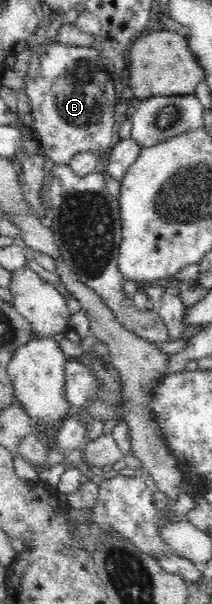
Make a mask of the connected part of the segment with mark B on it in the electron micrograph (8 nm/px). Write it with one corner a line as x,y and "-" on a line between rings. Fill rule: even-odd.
56,41
42,46
30,57
29,68
24,80
34,127
38,132
35,140
42,147
48,159
64,165
82,151
92,152
98,158
113,147
112,140
116,135
114,131
116,91
110,85
110,75
102,62
102,53
93,48
66,46

